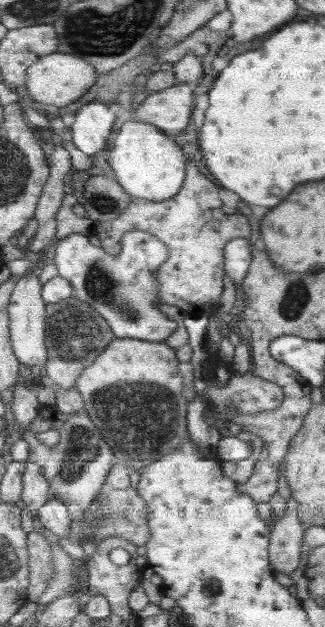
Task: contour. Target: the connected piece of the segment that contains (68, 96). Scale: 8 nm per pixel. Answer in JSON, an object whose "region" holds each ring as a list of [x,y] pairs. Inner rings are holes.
{"region":[[[54,52],[37,59],[36,63],[32,63],[32,66],[27,68],[25,88],[35,102],[61,108],[74,103],[78,100],[78,97],[82,97],[86,91],[96,85],[94,79],[96,77],[94,77],[94,67],[92,65],[89,65],[83,59],[74,57],[74,55]]]}

